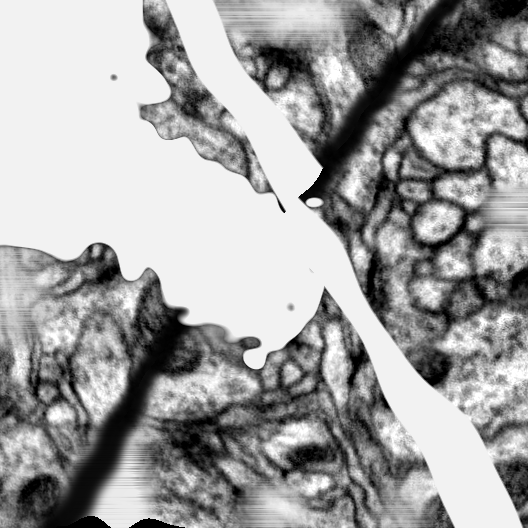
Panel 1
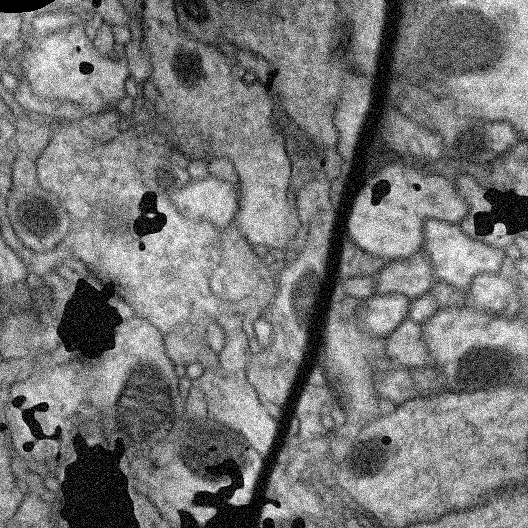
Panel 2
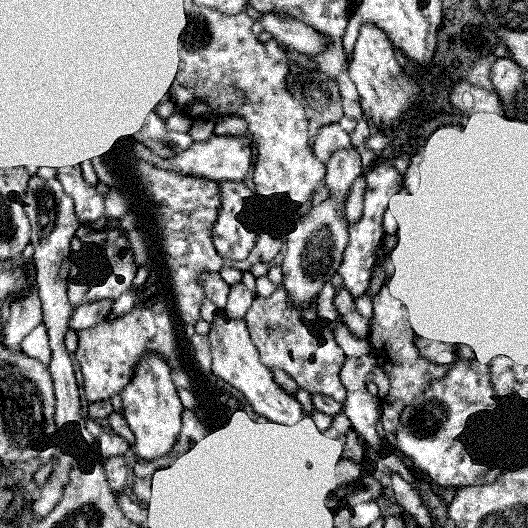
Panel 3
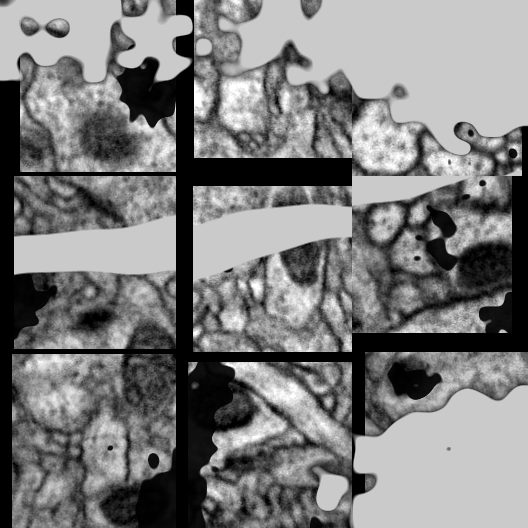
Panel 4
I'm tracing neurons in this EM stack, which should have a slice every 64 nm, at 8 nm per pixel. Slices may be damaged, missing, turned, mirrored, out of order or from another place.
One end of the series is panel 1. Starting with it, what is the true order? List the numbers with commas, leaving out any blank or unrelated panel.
1, 3, 2, 4

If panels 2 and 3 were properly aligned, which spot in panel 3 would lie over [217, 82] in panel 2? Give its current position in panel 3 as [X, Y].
[227, 44]

